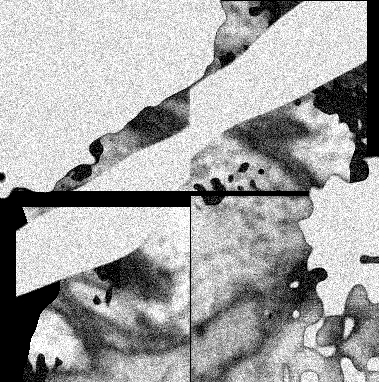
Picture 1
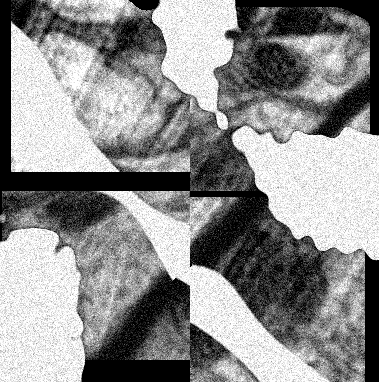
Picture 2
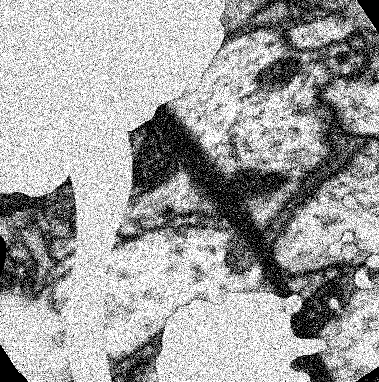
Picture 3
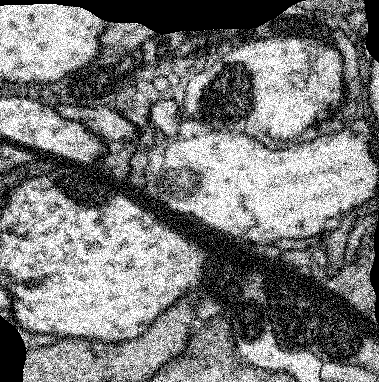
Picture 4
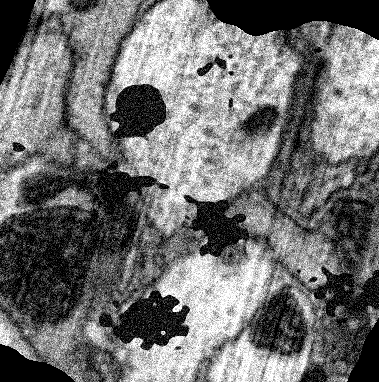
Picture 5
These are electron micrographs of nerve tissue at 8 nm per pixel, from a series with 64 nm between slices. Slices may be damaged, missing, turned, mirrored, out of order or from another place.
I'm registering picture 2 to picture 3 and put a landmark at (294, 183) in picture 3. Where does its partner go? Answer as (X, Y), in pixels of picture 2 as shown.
(36, 203)

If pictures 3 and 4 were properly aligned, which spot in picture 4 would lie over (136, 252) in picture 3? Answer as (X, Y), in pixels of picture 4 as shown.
(278, 224)

